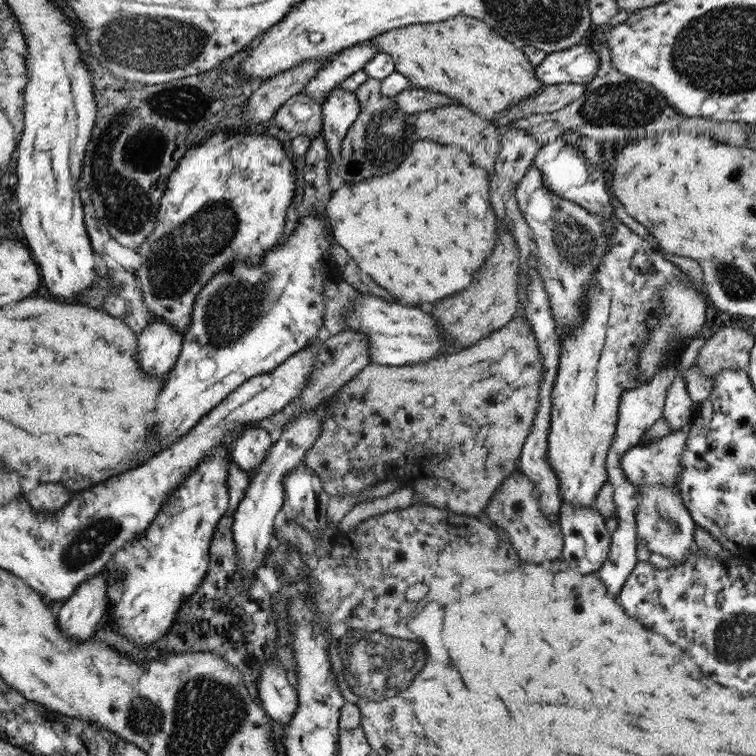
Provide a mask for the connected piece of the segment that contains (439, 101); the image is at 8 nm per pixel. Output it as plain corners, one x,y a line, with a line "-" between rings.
409,86
393,97
393,104
405,115
409,115
425,112
438,106
457,104
457,102
439,92

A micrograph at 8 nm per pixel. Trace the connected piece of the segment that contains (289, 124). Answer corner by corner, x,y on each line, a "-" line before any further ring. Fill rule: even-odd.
299,92
277,108
273,114
273,124
291,135
309,138
322,136
320,101

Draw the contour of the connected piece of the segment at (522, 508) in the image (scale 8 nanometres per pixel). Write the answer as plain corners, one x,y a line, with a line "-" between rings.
511,472
497,486
497,490
493,492
483,508
482,516
507,533
507,538
521,562
541,564
559,558
563,546
559,522
549,522
547,518
543,518
543,512
539,510
539,502
533,494
533,484
523,472

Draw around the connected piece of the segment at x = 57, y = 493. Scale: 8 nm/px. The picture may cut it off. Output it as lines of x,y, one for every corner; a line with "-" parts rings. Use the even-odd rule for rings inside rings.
47,482
47,484
39,484
31,492
27,492
25,500
27,500
31,510
53,514
53,512
57,512
65,506
71,495
72,492
65,490
65,487
61,488
59,484
49,484

